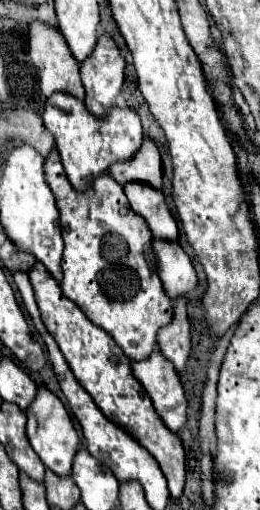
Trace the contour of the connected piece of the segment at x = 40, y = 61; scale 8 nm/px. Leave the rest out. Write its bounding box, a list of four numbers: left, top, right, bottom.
[29,20,85,100]

